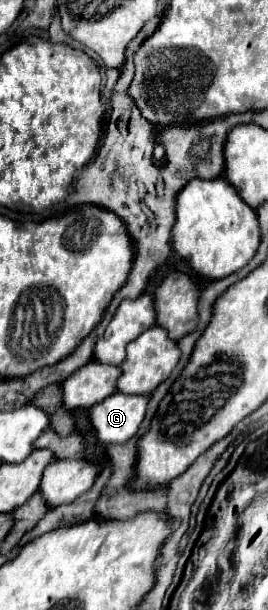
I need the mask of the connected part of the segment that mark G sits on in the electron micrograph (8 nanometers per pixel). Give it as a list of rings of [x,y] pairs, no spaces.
[[[115,392],[91,408],[91,424],[103,444],[123,444],[133,438],[147,414],[147,396]]]

